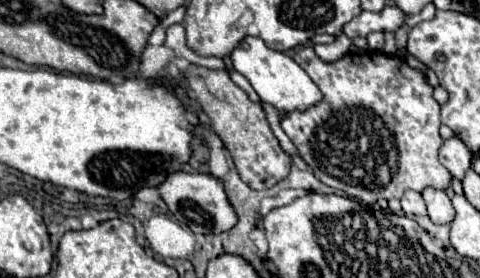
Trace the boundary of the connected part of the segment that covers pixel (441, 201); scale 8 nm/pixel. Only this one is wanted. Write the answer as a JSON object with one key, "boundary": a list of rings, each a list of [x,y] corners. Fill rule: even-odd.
{"boundary":[[[426,188],[422,196],[428,206],[428,216],[432,218],[434,224],[448,224],[454,220],[454,206],[444,190]]]}

